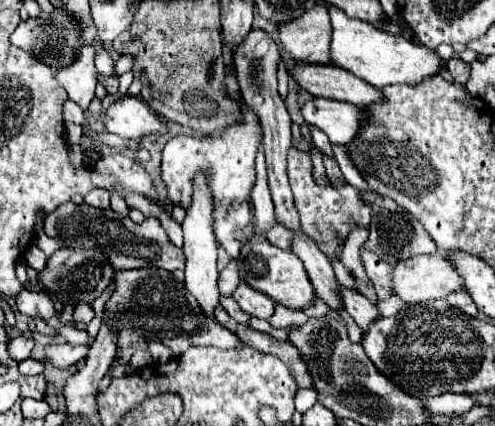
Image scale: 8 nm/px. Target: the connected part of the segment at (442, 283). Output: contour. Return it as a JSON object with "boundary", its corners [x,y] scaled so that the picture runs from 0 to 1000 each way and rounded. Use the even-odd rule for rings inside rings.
{"boundary":[[[883,589],[875,599],[842,599],[798,617],[790,646],[790,674],[794,674],[794,692],[818,711],[859,711],[859,707],[895,702],[903,688],[935,678],[935,664],[923,636],[915,636],[907,613],[899,608],[899,599]]]}

